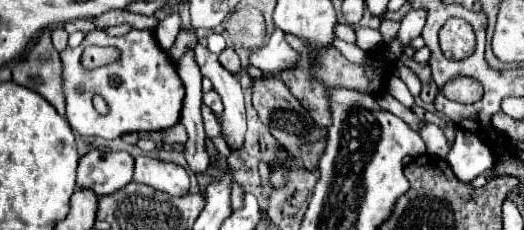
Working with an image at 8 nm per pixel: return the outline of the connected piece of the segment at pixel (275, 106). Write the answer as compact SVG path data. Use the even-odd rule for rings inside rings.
M261 78L255 80L253 90L253 108L259 112L261 122L269 128L269 132L295 156L303 162L307 170L315 170L321 154L325 152L327 142L327 128L321 128L309 118L309 112L293 98L291 90L279 78Z

